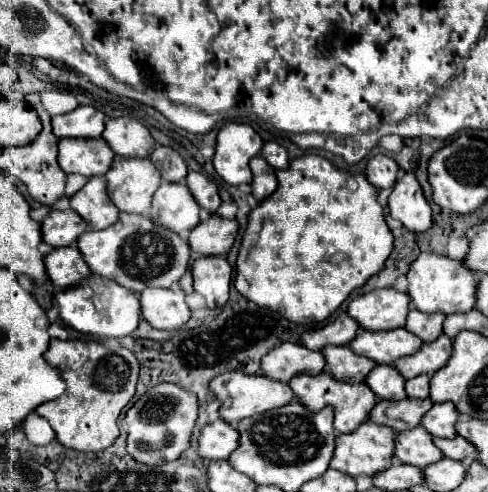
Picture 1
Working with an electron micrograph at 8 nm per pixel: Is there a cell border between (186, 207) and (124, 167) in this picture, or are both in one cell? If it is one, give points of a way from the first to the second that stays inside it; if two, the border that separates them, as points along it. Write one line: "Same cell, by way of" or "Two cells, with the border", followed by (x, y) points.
Two cells, with the border (148, 215), (149, 209), (151, 209), (152, 198), (154, 197), (156, 190), (158, 190), (160, 184), (163, 181)

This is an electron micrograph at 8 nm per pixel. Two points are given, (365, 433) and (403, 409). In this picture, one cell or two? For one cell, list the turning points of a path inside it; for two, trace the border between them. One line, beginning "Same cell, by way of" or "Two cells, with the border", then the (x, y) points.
Two cells, with the border (369, 419), (371, 420), (371, 423), (381, 424), (390, 427), (391, 429), (394, 429), (397, 432)

